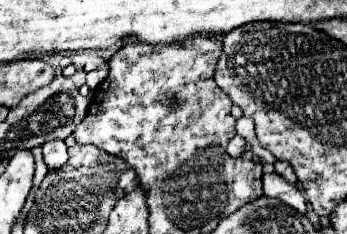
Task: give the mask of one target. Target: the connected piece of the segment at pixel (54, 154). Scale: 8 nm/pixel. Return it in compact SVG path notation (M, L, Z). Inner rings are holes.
M51 140L51 142L45 142L41 144L41 150L43 150L43 158L45 158L45 164L49 168L59 168L67 162L67 146L63 140Z

